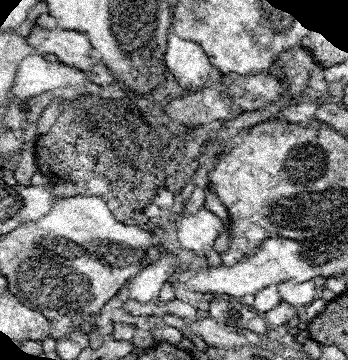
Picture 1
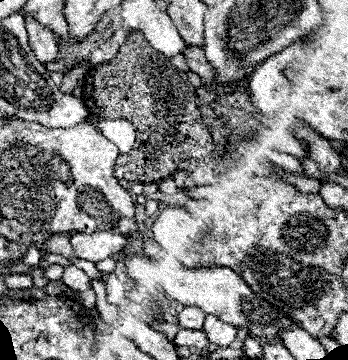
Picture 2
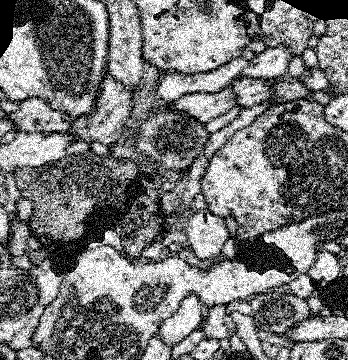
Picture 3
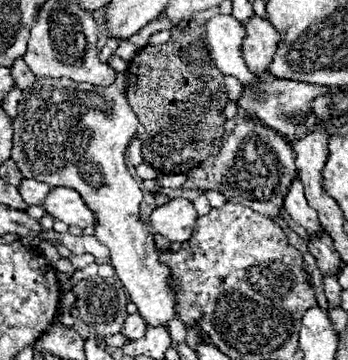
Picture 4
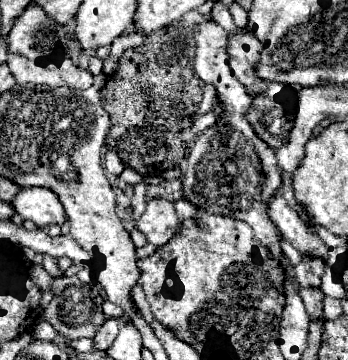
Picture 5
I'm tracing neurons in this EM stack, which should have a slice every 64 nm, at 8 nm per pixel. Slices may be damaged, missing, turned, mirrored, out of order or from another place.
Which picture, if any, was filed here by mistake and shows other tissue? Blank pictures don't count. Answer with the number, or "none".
none

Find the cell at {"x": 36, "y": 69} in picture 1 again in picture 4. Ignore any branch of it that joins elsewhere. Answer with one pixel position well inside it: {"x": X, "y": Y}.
{"x": 225, "y": 34}

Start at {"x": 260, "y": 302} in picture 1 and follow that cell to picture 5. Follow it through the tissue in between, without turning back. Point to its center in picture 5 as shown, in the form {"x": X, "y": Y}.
{"x": 105, "y": 336}

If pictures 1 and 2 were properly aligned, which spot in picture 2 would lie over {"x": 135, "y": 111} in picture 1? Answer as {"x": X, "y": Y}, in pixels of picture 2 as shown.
{"x": 196, "y": 99}

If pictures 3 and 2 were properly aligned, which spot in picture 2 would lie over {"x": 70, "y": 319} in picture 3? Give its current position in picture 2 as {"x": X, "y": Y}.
{"x": 34, "y": 151}

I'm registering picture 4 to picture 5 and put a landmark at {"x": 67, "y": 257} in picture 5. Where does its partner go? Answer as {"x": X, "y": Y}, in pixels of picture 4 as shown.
{"x": 88, "y": 256}

